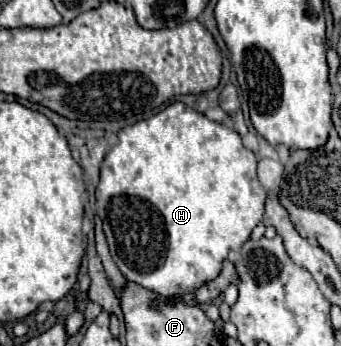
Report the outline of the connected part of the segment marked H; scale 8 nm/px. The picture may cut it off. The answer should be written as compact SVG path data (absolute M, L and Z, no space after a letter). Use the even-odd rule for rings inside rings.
M172 103L166 109L162 109L160 113L156 113L154 117L120 129L118 131L118 143L108 151L108 155L104 157L102 169L100 169L100 183L98 183L98 191L96 191L96 207L98 207L98 217L102 219L102 229L104 229L104 235L106 235L106 241L108 241L110 255L112 255L114 263L118 265L118 269L122 271L122 275L128 281L138 283L140 287L144 287L144 289L160 295L160 297L176 297L176 295L192 293L198 287L202 287L204 283L214 281L220 275L222 263L228 257L228 253L240 249L248 241L250 231L262 219L266 189L260 185L260 181L256 177L256 163L258 163L256 155L242 145L242 139L234 129L206 119L202 113L186 107L184 103Z

